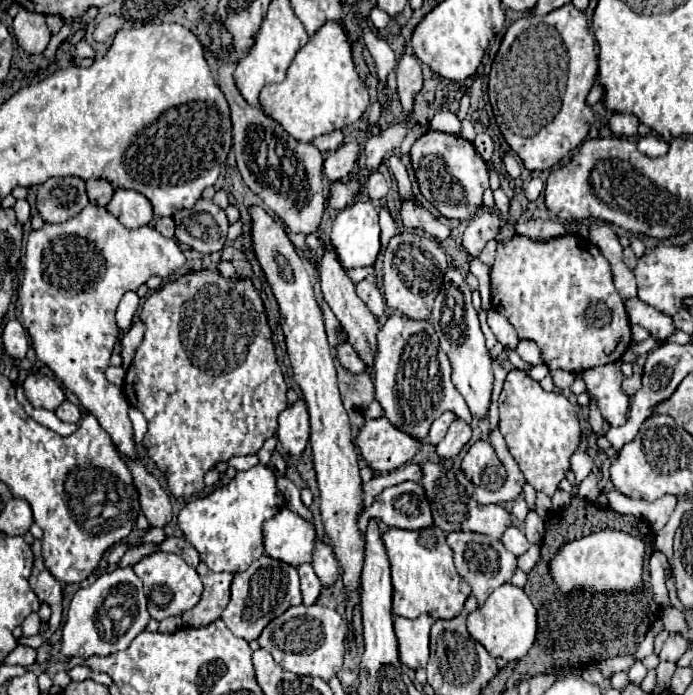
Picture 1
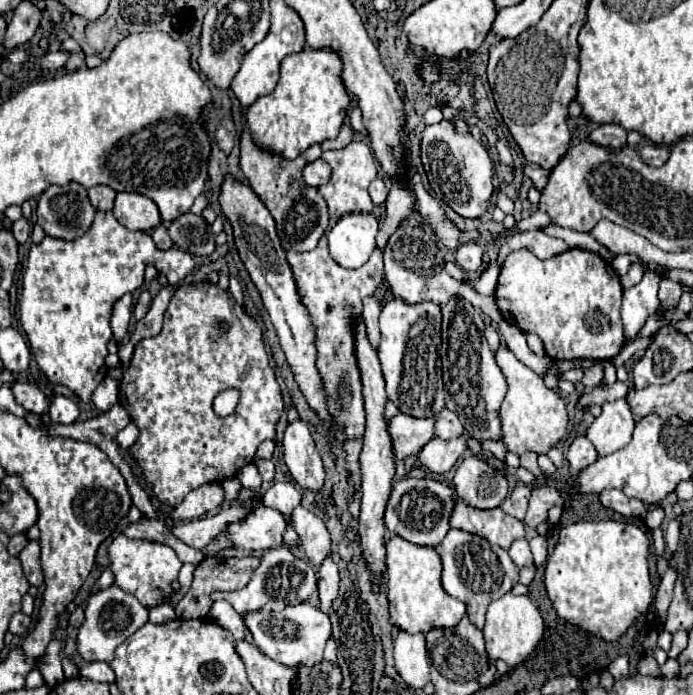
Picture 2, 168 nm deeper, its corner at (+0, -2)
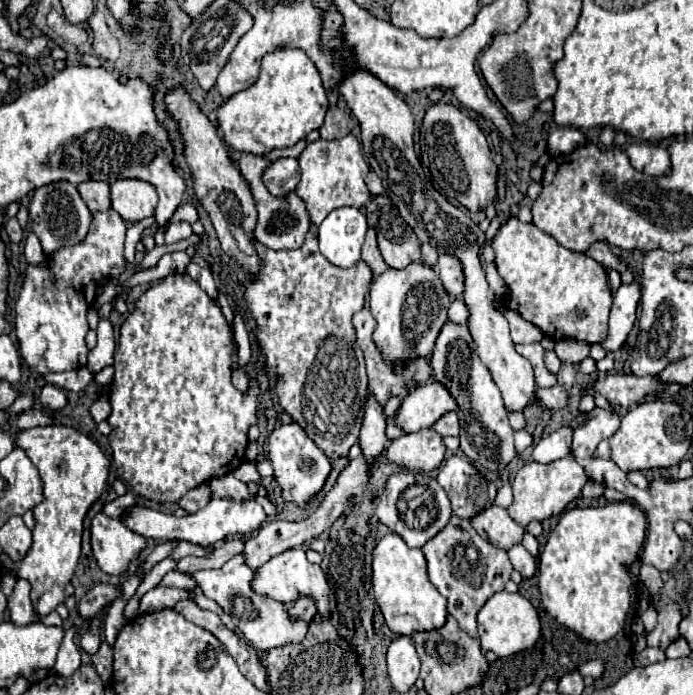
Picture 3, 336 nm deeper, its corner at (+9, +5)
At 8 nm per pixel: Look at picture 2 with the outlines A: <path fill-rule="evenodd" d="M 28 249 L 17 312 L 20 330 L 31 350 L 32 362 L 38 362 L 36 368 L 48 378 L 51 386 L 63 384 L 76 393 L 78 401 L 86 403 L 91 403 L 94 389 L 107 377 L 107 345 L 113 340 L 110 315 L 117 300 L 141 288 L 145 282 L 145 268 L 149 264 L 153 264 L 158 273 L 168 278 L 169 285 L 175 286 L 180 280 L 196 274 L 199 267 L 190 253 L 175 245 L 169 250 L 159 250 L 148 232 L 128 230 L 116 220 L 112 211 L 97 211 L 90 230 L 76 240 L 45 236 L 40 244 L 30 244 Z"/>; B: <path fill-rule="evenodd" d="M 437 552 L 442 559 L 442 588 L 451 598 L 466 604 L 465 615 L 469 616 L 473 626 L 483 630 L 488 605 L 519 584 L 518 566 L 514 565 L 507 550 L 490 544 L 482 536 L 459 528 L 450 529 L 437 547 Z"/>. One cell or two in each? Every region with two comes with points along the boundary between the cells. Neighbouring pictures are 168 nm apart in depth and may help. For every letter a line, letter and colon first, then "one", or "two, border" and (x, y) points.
A: one
B: one

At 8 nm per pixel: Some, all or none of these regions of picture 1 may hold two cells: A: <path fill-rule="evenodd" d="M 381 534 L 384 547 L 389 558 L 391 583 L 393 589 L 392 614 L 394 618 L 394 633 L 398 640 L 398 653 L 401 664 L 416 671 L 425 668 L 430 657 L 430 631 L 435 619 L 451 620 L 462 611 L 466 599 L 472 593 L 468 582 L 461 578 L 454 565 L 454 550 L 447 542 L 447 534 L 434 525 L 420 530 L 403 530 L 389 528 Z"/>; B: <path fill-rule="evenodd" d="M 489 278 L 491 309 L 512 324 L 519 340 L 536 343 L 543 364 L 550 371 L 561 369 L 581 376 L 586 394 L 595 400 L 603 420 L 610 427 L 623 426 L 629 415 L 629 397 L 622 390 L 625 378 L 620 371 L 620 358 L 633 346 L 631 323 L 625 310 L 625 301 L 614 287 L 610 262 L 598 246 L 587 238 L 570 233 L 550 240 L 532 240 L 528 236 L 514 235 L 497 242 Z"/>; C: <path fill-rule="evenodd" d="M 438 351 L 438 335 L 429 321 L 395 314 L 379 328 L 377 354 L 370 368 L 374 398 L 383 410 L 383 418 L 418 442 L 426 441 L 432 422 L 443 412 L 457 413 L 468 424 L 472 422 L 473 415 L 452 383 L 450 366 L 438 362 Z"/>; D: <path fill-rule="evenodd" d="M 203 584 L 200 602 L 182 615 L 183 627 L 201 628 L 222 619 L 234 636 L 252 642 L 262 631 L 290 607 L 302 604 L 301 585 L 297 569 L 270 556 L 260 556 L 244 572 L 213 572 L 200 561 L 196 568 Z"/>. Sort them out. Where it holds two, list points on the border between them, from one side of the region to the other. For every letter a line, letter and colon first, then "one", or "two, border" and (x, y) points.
A: two, border (394, 616), (402, 615), (412, 618), (421, 613), (429, 613), (435, 618)
B: two, border (619, 362), (617, 360), (590, 367), (581, 376)
C: one
D: two, border (233, 574), (229, 585), (229, 599), (221, 612), (221, 618)

